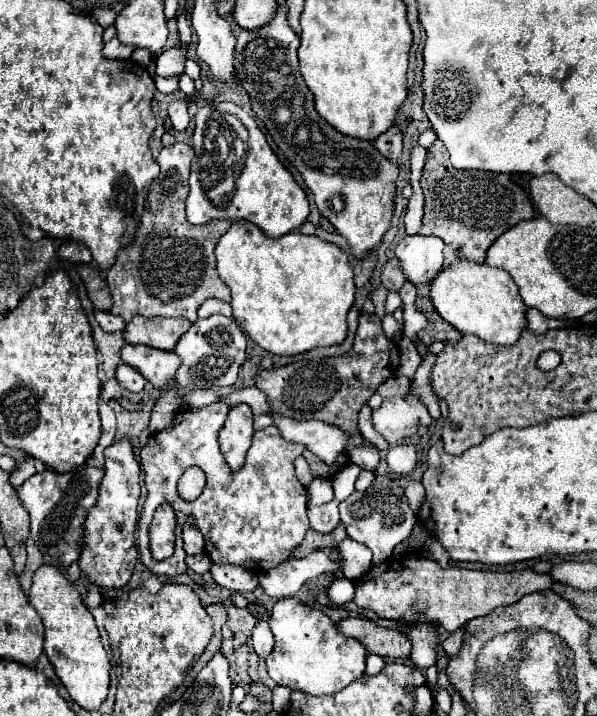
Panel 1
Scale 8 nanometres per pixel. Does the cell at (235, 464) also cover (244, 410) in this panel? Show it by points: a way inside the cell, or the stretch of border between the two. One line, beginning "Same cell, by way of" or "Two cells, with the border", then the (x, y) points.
Same cell, by way of (235, 455), (234, 436)

